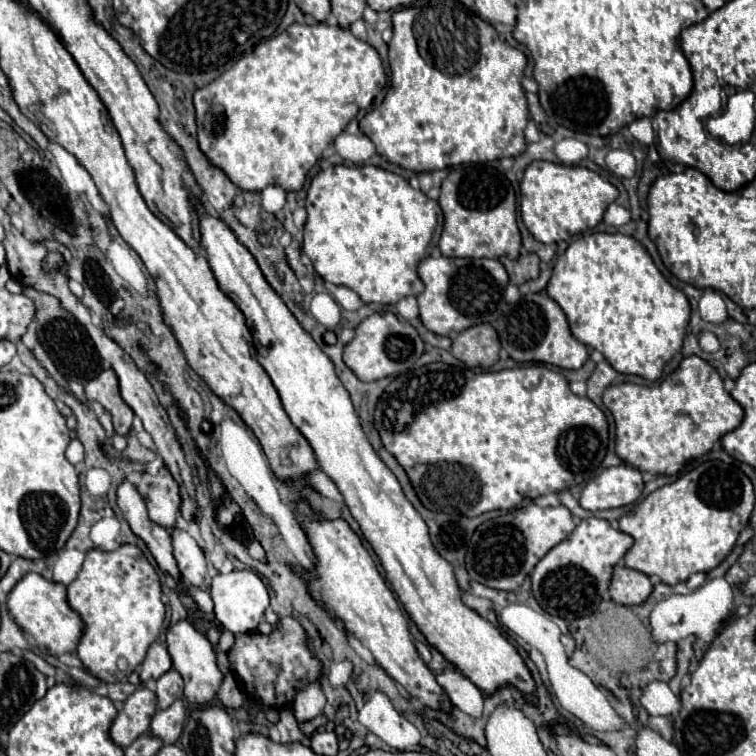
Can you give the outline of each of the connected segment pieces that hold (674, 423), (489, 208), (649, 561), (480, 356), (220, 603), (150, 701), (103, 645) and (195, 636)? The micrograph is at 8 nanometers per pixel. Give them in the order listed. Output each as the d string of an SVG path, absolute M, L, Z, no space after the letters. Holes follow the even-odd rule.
M697 355L685 357L681 365L655 387L641 387L635 383L621 383L621 385L607 387L603 393L603 405L611 411L615 419L617 457L637 467L639 471L647 471L663 477L677 475L687 461L699 459L703 453L707 453L713 447L713 443L719 437L739 427L743 419L743 407L723 389L723 381L717 369L713 369L707 361L703 361Z
M465 165L453 169L443 185L439 205L445 215L439 249L445 257L509 257L517 259L521 235L517 227L515 193L509 179L485 165Z
M705 461L693 471L681 475L677 481L659 487L649 493L631 513L619 519L619 531L631 535L633 547L625 555L625 567L635 569L645 575L657 575L667 585L677 585L693 573L705 573L717 567L733 549L741 529L749 523L751 511L755 505L755 491L749 477L735 465L725 465L723 461Z
M487 323L473 325L453 339L451 353L471 369L489 369L499 359L499 337Z
M241 569L241 571L231 571L229 575L219 573L209 589L213 603L215 603L215 615L217 619L223 623L225 629L229 629L235 635L241 633L255 633L257 625L263 619L265 609L269 607L269 593L265 583L261 581L261 577L255 571L249 569Z
M145 687L131 693L111 725L111 739L119 747L127 747L139 735L147 733L149 721L155 715L155 703L157 703L155 693Z
M121 545L119 549L115 549L115 551L97 551L97 549L91 549L87 555L85 555L85 561L83 561L83 569L79 571L79 575L75 577L75 581L67 587L67 603L69 603L69 607L81 617L81 621L83 621L83 635L81 635L81 639L79 639L79 643L77 643L77 649L75 649L75 655L81 659L81 663L83 663L83 667L93 675L93 677L97 677L97 679L101 679L101 681L105 681L105 683L115 683L115 681L125 681L127 679L127 673L131 673L131 671L135 671L135 667L145 659L145 653L147 653L147 649L149 649L149 645L159 637L159 631L161 631L161 625L163 625L163 619L165 619L165 605L163 605L163 601L161 601L161 585L159 585L159 575L155 573L155 569L149 565L149 561L143 557L143 553L135 547L135 545ZM119 659L127 659L127 663L129 663L129 671L127 673L121 673L119 669L117 669L117 679L115 679L115 665L117 665L117 661Z
M181 619L179 623L175 623L167 629L167 647L169 647L173 667L181 673L181 677L185 681L185 697L195 705L209 703L215 697L215 693L221 685L221 679L223 679L223 673L217 665L217 655L213 651L213 645L209 643L209 639L189 619Z

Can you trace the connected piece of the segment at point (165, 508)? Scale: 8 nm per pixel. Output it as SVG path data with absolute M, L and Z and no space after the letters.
M161 467L157 475L151 475L147 471L141 473L141 479L137 483L137 491L141 493L151 521L163 525L163 527L173 527L175 525L175 515L179 511L179 485L171 477L171 473Z

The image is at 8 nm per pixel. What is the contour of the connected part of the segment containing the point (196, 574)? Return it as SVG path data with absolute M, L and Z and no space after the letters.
M173 527L173 529L169 529L169 533L171 533L171 539L173 539L173 557L177 561L177 567L183 575L185 583L191 583L191 585L205 589L203 575L207 571L207 561L205 561L201 547L183 529Z

